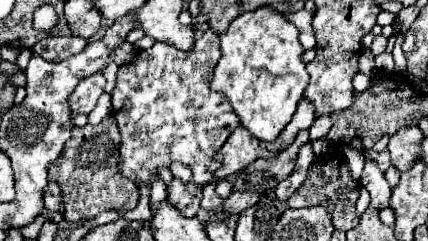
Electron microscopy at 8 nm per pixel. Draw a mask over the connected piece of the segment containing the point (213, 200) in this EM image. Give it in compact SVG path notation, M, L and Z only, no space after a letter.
M207 183L203 187L203 199L201 199L201 207L207 211L217 211L221 207L221 197L215 193L215 183Z

